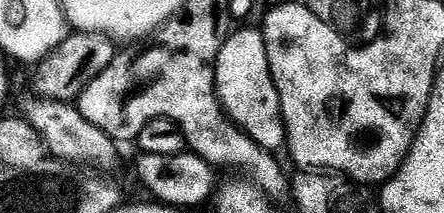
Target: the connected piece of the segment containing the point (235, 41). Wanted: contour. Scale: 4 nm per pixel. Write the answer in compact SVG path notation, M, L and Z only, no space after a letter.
M240 30L229 33L216 61L216 97L225 114L269 152L283 151L286 146L284 117L280 115L278 88L272 79L266 56L263 33L256 30Z

